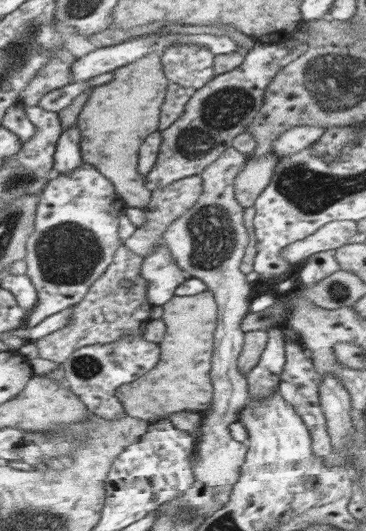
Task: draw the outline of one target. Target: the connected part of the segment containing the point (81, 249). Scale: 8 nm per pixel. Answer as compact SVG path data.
M85 163L75 175L55 175L51 179L41 195L35 221L37 231L29 239L25 257L27 273L39 291L39 303L21 329L31 329L51 315L79 305L87 297L91 287L115 263L115 255L123 245L119 235L121 211L123 199L115 185L91 163Z

